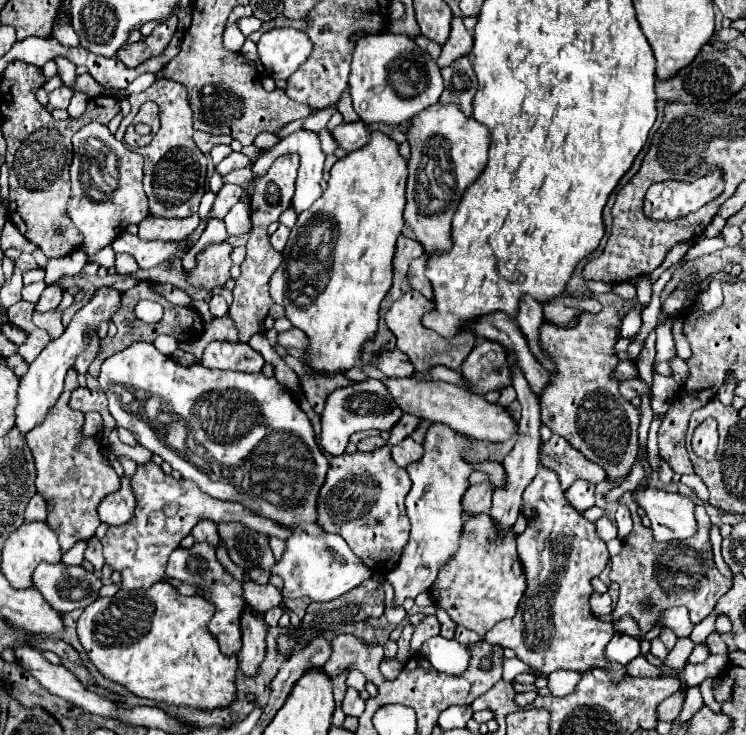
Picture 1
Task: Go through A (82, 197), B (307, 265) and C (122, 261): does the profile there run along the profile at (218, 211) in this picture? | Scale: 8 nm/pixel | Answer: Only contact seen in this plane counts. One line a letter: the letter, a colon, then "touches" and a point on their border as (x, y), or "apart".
A: apart
B: apart
C: apart

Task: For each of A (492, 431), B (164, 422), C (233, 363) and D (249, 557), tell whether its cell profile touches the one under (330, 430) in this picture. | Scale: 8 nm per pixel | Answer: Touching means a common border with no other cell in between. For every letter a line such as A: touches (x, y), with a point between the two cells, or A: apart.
A: touches (391, 396)
B: touches (322, 449)
C: apart
D: apart

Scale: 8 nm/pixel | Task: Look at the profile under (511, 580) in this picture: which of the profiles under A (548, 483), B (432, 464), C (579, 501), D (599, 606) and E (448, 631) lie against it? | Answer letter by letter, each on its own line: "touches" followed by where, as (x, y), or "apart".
A: touches (523, 591)
B: touches (451, 555)
C: apart
D: apart
E: touches (448, 615)

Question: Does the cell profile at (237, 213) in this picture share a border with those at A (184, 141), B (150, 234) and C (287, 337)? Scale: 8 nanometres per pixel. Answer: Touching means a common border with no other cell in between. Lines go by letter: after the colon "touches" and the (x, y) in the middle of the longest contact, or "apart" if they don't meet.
A: apart
B: apart
C: apart

